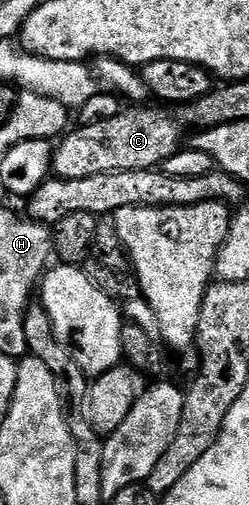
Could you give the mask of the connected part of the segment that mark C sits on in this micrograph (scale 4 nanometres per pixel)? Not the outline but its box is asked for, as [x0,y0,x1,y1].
[52,105,183,179]

